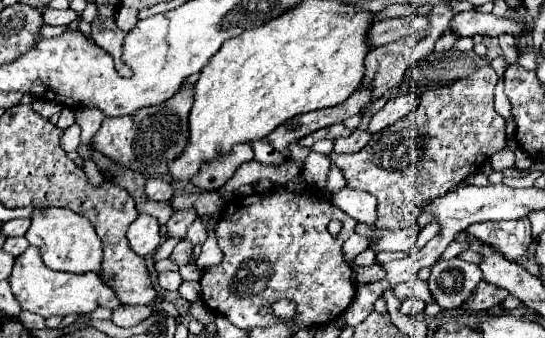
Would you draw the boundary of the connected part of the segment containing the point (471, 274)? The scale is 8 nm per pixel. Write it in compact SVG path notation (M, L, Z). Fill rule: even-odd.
M461 258L437 260L431 266L431 276L427 286L433 294L433 300L443 308L459 308L473 292L477 282L483 278L477 264L465 262Z

